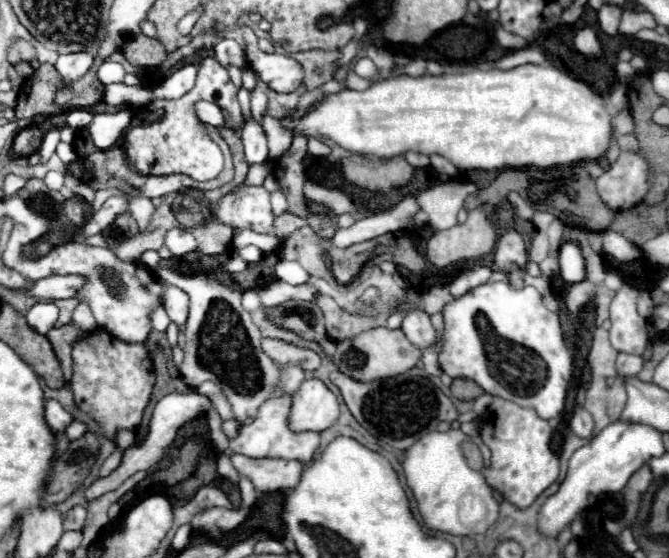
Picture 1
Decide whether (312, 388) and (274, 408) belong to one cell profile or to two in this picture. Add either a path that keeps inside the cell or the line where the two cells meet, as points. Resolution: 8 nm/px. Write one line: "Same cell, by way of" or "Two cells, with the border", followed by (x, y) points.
Two cells, with the border (308, 376), (301, 383), (297, 392), (291, 397), (292, 405), (288, 414), (288, 426), (296, 434), (306, 432), (320, 434)

